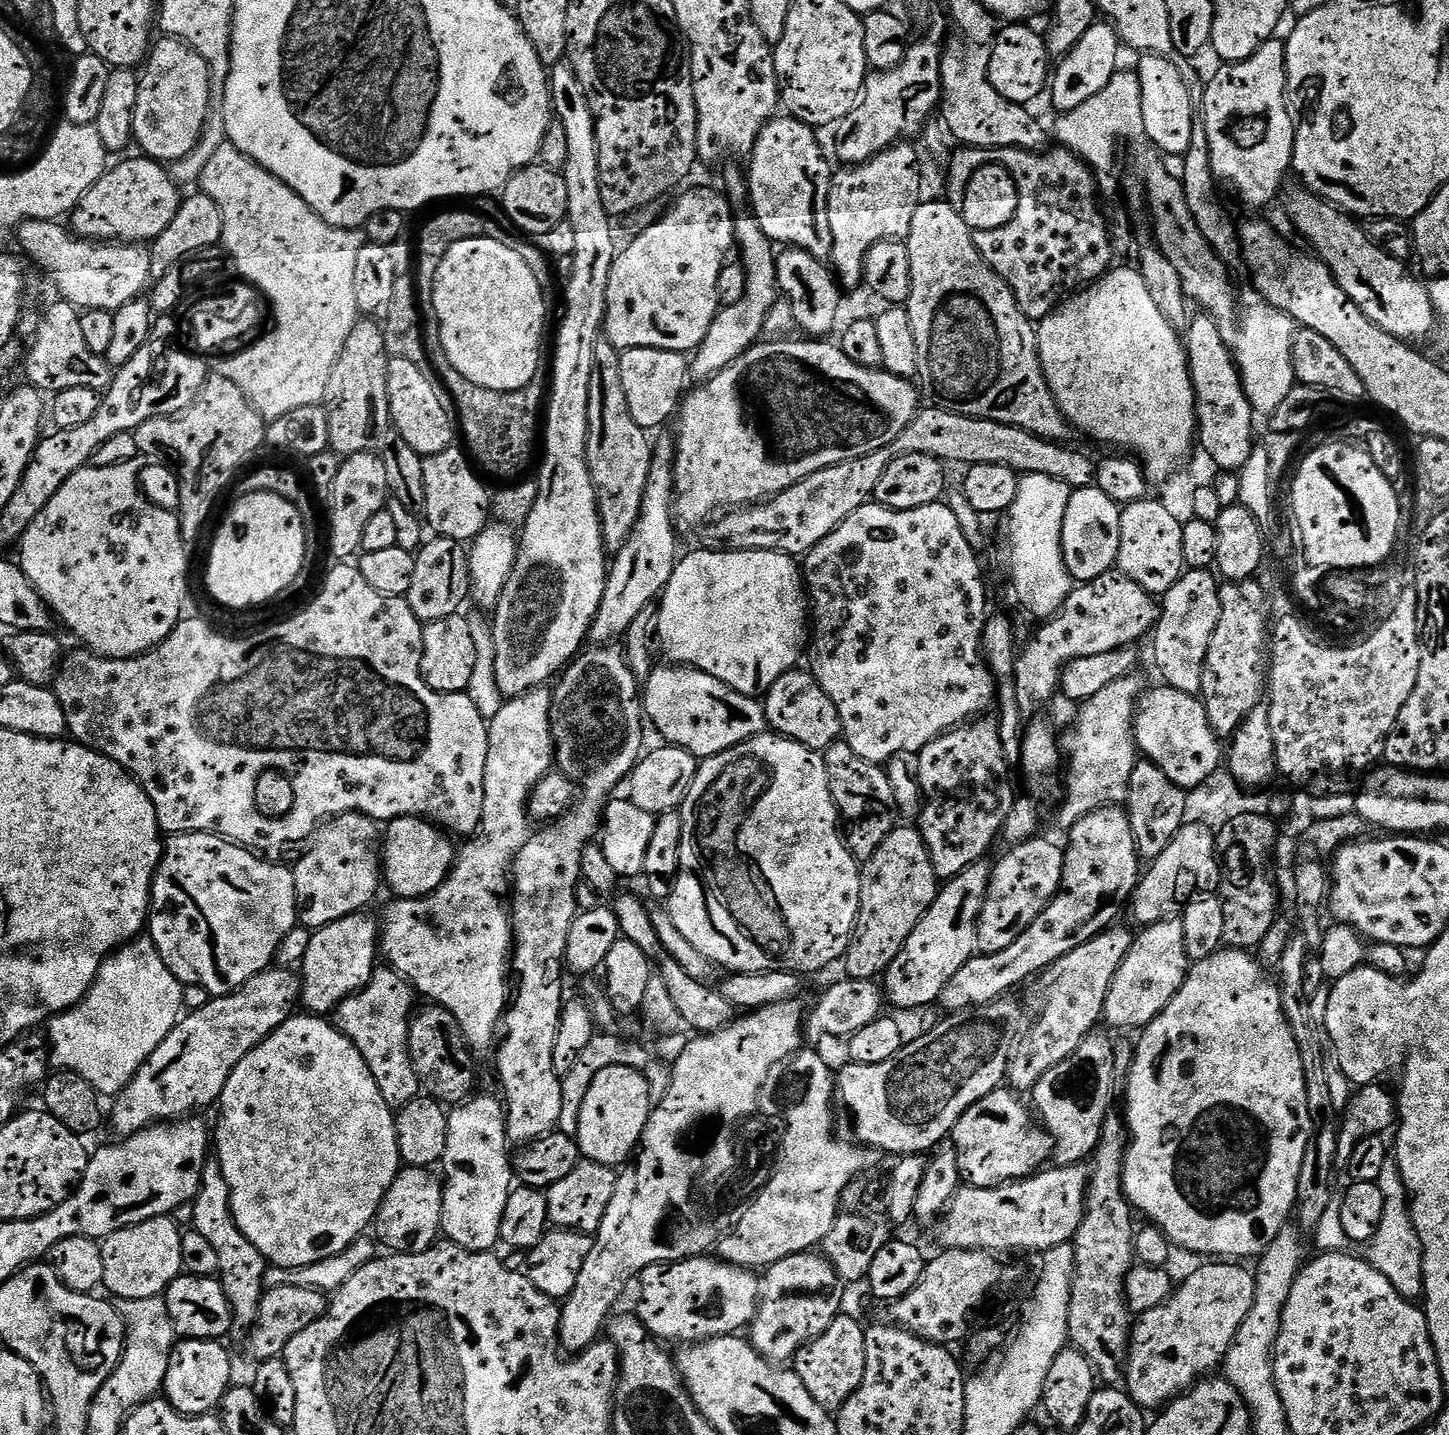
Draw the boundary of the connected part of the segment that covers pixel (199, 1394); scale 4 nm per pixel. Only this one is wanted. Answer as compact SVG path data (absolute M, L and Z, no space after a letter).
M181 1339L172 1349L162 1396L183 1416L206 1416L215 1413L228 1389L233 1387L232 1356L222 1345L220 1340Z

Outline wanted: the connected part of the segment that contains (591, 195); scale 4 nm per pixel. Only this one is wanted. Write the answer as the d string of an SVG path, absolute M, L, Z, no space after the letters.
M561 62L552 67L550 91L555 119L562 130L566 130L568 146L562 175L566 182L566 218L570 226L574 226L574 250L570 257L572 273L564 288L564 317L556 332L556 353L552 356L552 388L550 384L546 411L542 416L544 465L540 468L540 480L536 484L534 510L530 510L530 518L526 518L522 525L512 573L490 616L494 638L494 678L498 690L505 698L524 696L535 688L545 687L549 683L548 679L551 681L557 674L563 673L569 663L576 659L582 648L580 643L589 637L592 622L602 602L604 583L608 581L610 567L609 561L604 561L606 549L600 529L596 491L588 469L586 442L590 439L588 403L592 401L592 378L596 371L596 341L602 336L606 286L610 282L610 270L618 255L618 243L616 244L616 236L612 233L613 217L608 216L606 206L602 206L596 119L590 110L586 92L578 82L578 74L574 74L571 64Z

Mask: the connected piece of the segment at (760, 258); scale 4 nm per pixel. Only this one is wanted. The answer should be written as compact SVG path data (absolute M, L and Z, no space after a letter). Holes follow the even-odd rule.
M755 219L736 220L735 247L740 248L739 263L744 272L744 293L734 306L721 308L716 313L706 338L690 360L690 376L693 381L703 382L717 376L730 362L734 362L747 348L752 347L765 335L764 323L778 299L776 286L776 256L768 235L757 226ZM773 251L773 252L772 252Z

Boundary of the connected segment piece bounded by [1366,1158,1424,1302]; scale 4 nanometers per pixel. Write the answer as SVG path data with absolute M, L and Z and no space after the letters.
M1389 1158L1386 1166L1382 1166L1378 1183L1384 1199L1382 1222L1366 1245L1366 1259L1374 1270L1378 1270L1378 1274L1386 1278L1386 1282L1390 1282L1390 1286L1394 1286L1398 1294L1402 1294L1405 1300L1416 1302L1424 1294L1424 1251L1412 1221L1410 1197L1395 1159Z

